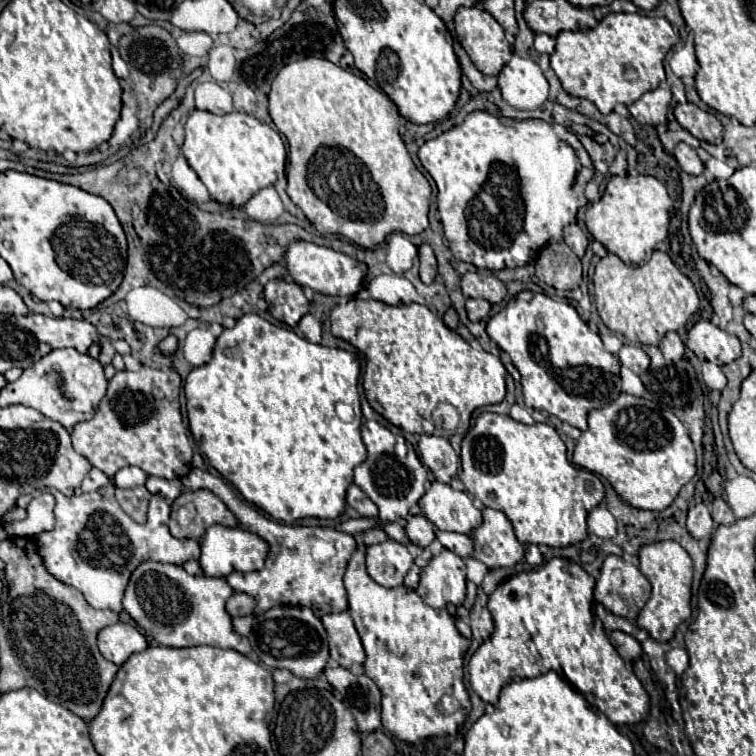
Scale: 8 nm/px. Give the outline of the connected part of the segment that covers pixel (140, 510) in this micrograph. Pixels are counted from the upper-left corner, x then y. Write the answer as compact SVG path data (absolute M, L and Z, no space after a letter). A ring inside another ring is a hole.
M138 486L138 488L132 488L132 490L116 490L118 504L138 524L146 522L146 510L148 510L150 496L152 494L146 490L146 486Z

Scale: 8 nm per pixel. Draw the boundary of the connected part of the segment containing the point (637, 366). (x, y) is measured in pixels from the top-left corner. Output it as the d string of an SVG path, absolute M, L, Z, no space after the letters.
M624 344L620 348L620 352L618 352L618 360L622 362L622 366L630 368L638 376L644 374L648 370L648 366L650 366L648 354L640 346L636 346L636 344Z

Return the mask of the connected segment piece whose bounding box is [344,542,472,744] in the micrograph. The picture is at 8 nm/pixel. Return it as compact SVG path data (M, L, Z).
M360 542L356 552L352 554L346 574L344 586L348 594L348 612L354 618L356 630L360 634L362 646L366 650L364 672L370 676L382 692L382 726L398 740L410 744L422 744L428 738L446 738L462 726L464 718L472 710L466 686L464 686L464 654L470 646L470 640L464 638L458 628L454 628L454 618L446 610L434 610L424 604L422 598L404 586L390 590L376 584L366 572L366 546Z

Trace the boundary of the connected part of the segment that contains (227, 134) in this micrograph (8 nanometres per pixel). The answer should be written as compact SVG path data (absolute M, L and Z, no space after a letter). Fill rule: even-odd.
M194 110L184 128L182 154L208 188L210 196L224 206L236 208L246 204L256 190L272 186L286 168L286 148L280 134L246 112L216 116Z

